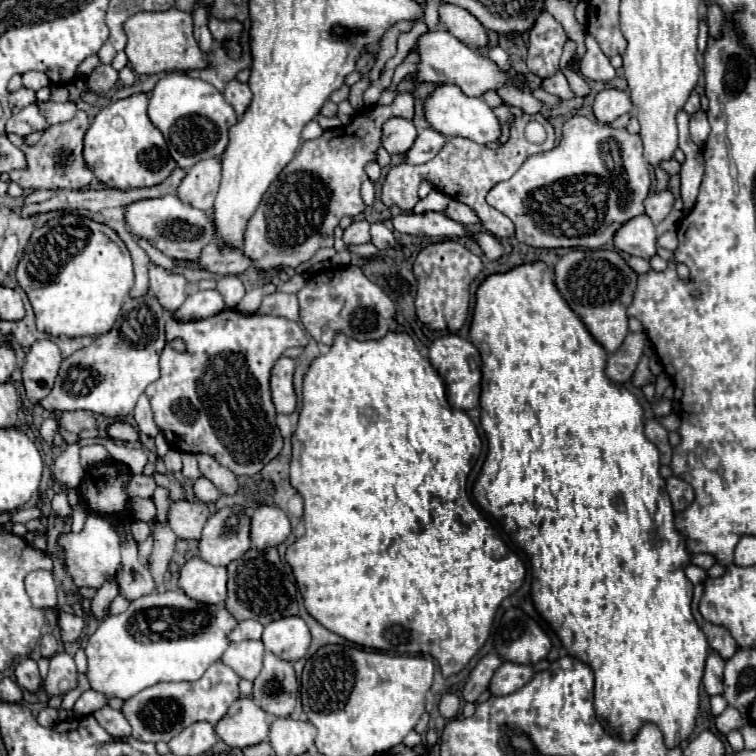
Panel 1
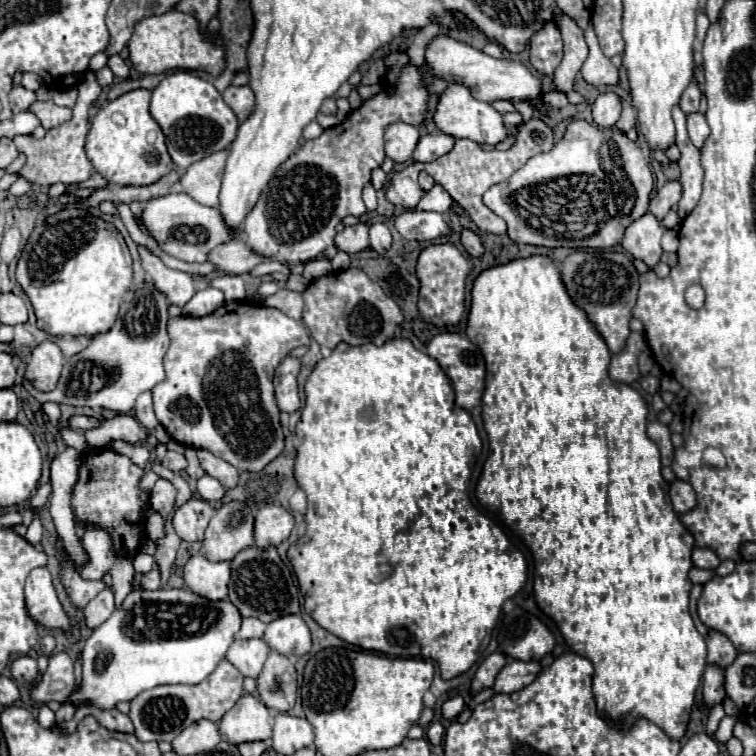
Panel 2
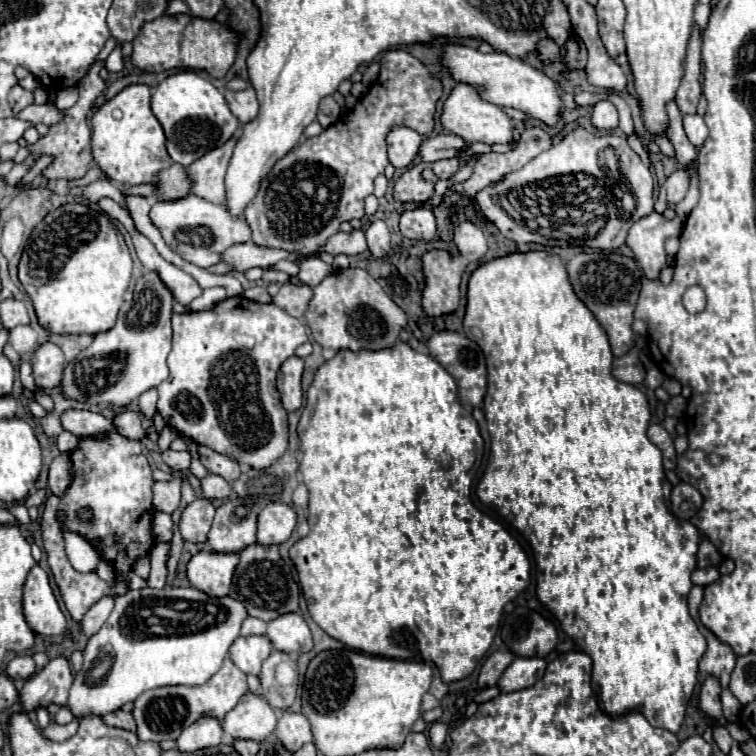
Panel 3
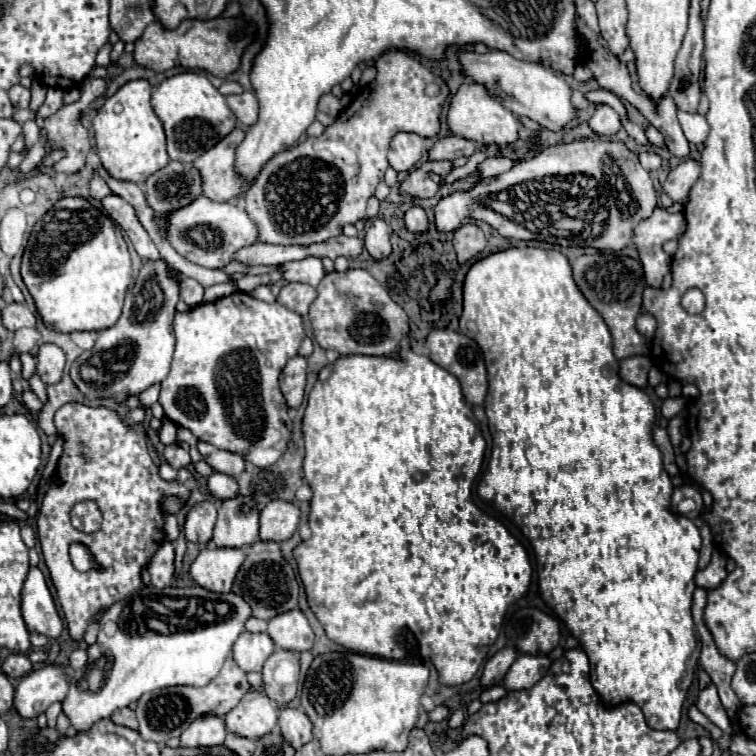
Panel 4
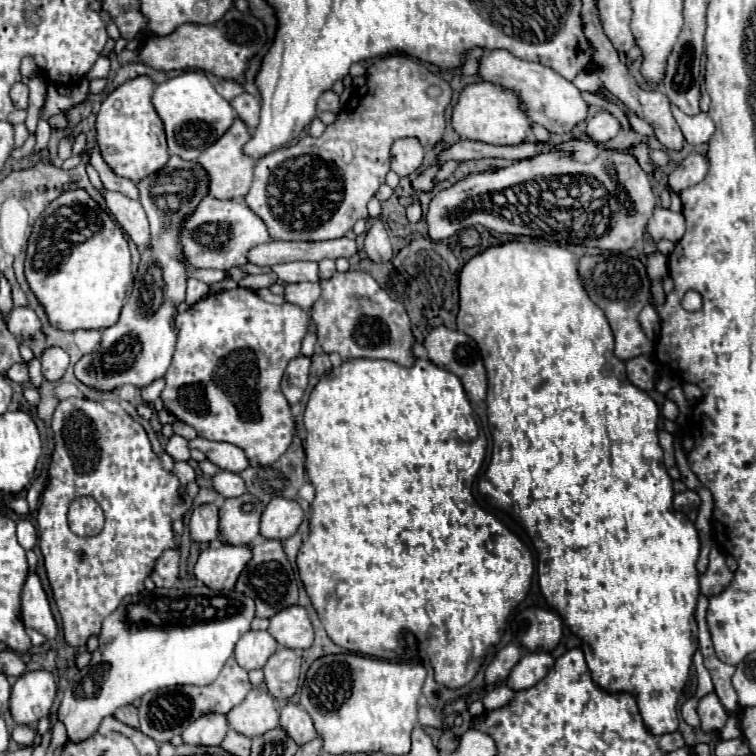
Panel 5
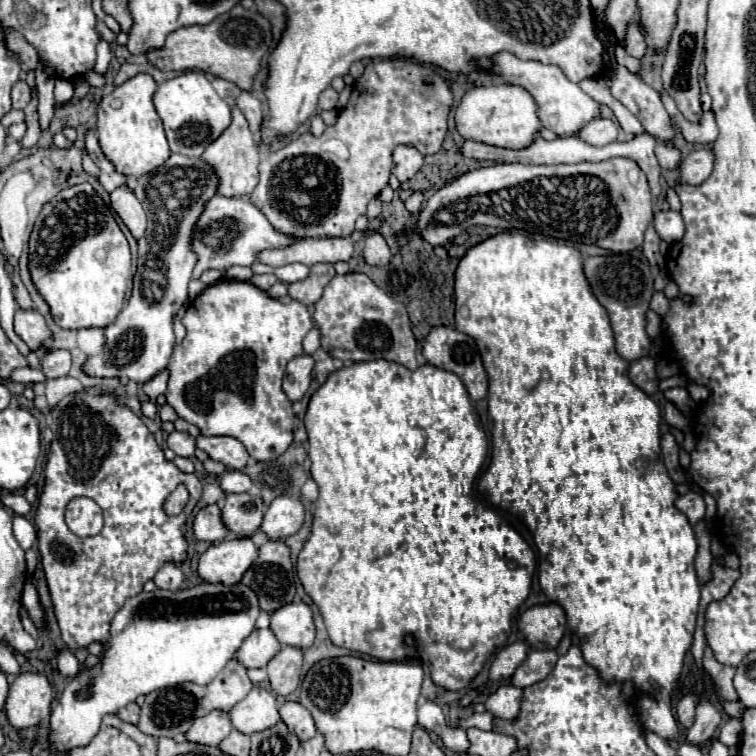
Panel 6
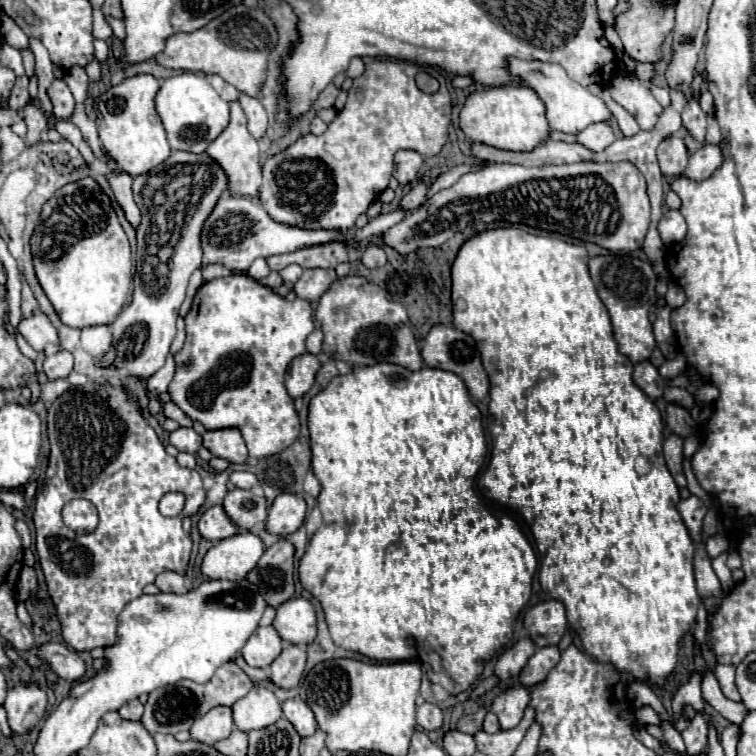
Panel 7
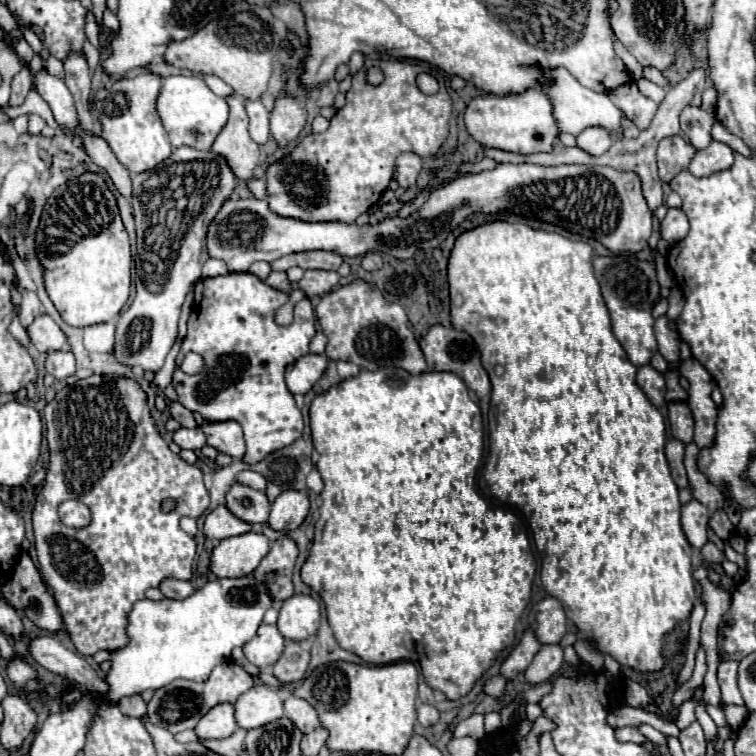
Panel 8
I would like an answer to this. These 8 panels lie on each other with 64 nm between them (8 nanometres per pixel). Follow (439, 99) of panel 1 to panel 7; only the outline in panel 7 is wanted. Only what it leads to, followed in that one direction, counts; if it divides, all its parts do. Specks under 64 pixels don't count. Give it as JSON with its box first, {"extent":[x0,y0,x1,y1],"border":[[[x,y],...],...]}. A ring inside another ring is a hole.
{"extent":[460,84,550,152],"border":[[[504,84],[472,92],[460,110],[460,128],[472,142],[484,142],[494,148],[526,152],[548,140],[550,128],[546,108],[534,90],[522,84]]]}

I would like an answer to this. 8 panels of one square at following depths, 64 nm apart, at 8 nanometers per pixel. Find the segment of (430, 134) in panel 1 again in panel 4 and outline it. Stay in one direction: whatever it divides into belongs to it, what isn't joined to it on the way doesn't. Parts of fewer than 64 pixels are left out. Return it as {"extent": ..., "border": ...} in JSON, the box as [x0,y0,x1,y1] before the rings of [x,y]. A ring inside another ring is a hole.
{"extent":[428,136,478,160],"border":[[[446,136],[446,138],[438,138],[430,146],[428,160],[456,160],[460,156],[470,156],[476,150],[478,146],[472,140],[466,140],[460,136]]]}

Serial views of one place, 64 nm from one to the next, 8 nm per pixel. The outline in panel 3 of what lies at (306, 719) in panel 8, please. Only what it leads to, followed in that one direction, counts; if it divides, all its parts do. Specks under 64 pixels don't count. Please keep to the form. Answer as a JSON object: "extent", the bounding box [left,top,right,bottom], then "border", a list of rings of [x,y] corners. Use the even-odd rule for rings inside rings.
{"extent":[276,712,312,752],"border":[[[282,712],[276,724],[276,740],[282,744],[288,752],[296,752],[304,744],[312,742],[312,732],[310,732],[310,722],[304,714],[296,712]]]}

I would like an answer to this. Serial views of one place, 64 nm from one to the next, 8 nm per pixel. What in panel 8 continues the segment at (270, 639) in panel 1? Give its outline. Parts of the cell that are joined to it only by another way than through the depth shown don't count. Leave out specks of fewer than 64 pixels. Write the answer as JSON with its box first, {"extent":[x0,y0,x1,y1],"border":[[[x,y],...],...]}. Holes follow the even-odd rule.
{"extent":[276,594,320,642],"border":[[[294,594],[288,600],[284,600],[278,612],[276,626],[286,640],[302,642],[318,632],[320,604],[312,596]]]}

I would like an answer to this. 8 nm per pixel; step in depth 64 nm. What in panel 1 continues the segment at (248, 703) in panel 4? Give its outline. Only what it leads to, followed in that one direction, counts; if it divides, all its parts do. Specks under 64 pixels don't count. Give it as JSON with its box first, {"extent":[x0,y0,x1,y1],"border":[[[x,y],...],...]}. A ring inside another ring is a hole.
{"extent":[216,698,268,748],"border":[[[238,698],[228,714],[216,724],[216,734],[230,748],[246,748],[268,738],[268,716],[250,698]]]}

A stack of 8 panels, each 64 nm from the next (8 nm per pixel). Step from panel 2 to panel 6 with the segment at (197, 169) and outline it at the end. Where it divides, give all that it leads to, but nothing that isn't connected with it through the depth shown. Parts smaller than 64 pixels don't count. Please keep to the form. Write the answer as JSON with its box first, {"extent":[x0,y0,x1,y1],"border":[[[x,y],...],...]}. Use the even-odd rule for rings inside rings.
{"extent":[200,108,258,196],"border":[[[232,108],[232,124],[222,132],[218,140],[214,140],[204,154],[200,156],[210,164],[218,176],[218,194],[220,196],[250,196],[258,184],[258,146],[256,138],[248,128],[246,118],[238,108]]]}

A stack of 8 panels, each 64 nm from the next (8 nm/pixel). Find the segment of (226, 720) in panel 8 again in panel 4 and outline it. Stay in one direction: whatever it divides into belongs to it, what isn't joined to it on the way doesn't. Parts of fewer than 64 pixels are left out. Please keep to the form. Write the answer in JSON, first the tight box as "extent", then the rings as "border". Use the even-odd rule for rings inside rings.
{"extent":[180,716,226,748],"border":[[[200,716],[194,720],[180,736],[182,748],[198,748],[198,746],[218,746],[224,742],[226,724],[220,716]]]}

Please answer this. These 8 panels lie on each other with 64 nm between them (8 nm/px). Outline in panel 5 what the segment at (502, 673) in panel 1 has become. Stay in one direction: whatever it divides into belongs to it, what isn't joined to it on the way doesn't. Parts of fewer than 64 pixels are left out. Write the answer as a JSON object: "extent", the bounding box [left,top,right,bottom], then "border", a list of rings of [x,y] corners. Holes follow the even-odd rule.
{"extent":[506,652,554,690],"border":[[[526,652],[522,660],[510,672],[506,686],[512,690],[526,690],[532,688],[538,680],[546,676],[546,672],[554,666],[554,658],[548,652]]]}

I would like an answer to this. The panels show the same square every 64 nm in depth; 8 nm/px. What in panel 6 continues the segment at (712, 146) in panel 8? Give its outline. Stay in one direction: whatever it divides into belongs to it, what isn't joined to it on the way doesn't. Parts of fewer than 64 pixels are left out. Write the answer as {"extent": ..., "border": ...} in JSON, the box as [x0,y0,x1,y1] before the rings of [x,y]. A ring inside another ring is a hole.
{"extent":[680,148,714,184],"border":[[[710,148],[690,152],[680,164],[680,184],[702,184],[714,168],[714,154]]]}

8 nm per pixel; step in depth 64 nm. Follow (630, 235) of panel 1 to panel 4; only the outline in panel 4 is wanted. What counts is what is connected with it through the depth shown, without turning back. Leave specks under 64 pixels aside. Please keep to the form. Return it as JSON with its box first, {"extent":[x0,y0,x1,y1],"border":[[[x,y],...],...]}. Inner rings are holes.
{"extent":[632,208,684,288],"border":[[[656,208],[650,218],[634,228],[632,242],[640,254],[644,278],[650,286],[660,288],[664,274],[670,272],[670,256],[663,250],[664,242],[680,238],[684,228],[684,214],[670,214],[664,208]]]}

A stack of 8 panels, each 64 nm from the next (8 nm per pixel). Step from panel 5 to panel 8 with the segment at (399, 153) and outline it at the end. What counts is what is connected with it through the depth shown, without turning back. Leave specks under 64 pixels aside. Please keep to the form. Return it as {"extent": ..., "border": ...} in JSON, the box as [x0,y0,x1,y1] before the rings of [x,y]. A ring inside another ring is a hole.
{"extent":[394,152,422,188],"border":[[[404,152],[396,158],[394,178],[402,188],[414,188],[420,170],[422,170],[422,158],[414,152]]]}

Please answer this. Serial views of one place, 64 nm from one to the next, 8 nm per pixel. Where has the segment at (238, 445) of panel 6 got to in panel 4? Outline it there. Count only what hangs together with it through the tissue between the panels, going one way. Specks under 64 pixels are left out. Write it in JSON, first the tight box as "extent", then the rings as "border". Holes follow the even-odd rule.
{"extent":[198,442,244,478],"border":[[[198,442],[198,450],[200,450],[202,458],[206,460],[206,464],[214,472],[222,472],[226,476],[236,478],[244,470],[244,458],[234,454],[234,452],[226,452],[226,450],[214,448],[214,446],[206,444],[206,442]]]}

